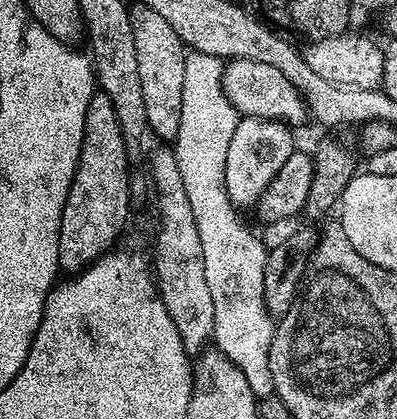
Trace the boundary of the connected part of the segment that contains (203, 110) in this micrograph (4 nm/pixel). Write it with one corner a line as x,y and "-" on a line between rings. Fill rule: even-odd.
193,51
186,59
186,71
183,82
182,121
179,136
177,162
183,175
187,197
191,199
191,209
195,211
195,227
199,227
199,241
203,243
203,271
207,275
207,287
211,291
211,300
215,302
215,327
213,341
216,348
232,359
247,375
254,391
261,389
261,381
268,382
269,348
272,345
275,318
267,311
263,295
263,275
267,245
264,245
253,233
248,233
236,217
235,206
225,186
225,168
227,167
227,147
231,147
231,137
239,120
237,108
229,102
223,85
225,65
222,58
215,55
203,55

